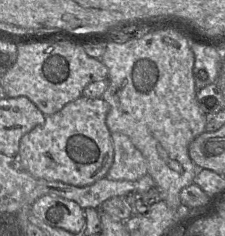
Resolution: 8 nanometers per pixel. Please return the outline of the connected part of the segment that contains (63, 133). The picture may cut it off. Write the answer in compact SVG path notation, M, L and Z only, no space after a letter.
M81 96L60 111L45 115L42 125L22 136L18 157L33 177L84 187L105 177L113 163L114 148L106 124L109 104L103 98Z

